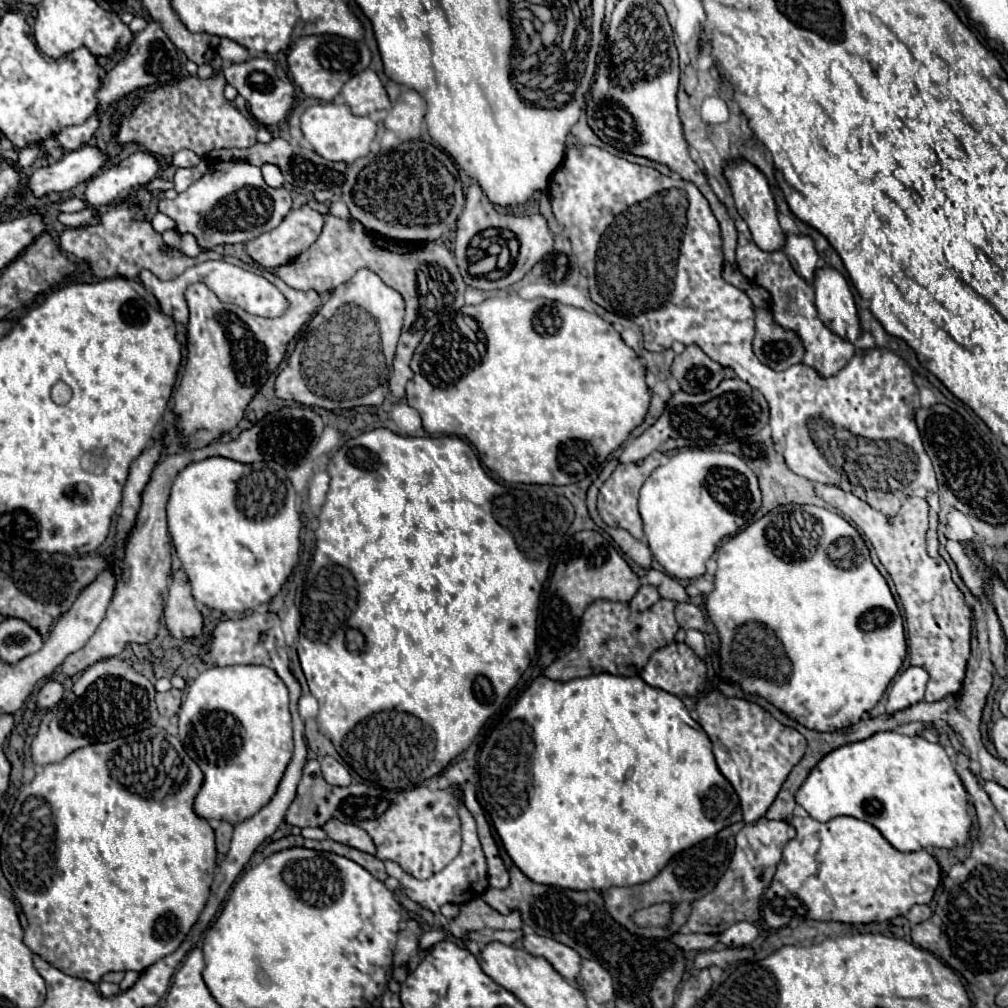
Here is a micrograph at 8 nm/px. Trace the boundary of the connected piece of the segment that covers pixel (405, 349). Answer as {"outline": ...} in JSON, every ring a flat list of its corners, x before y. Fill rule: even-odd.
{"outline":[[327,216,323,232,313,242,313,246,309,246,303,254,299,254,297,260,289,262,287,266,275,268,275,274,295,290,317,290,319,294,323,294,347,282,359,268,373,270,387,286,395,288,405,298,407,314,405,314,405,324,399,338,397,354,395,354,397,362,411,360,423,334,439,322,441,314,445,316,449,312,457,312,463,306,465,282,459,274,453,254,441,242,427,242,425,246,397,246,393,242,387,242,379,236,369,234,367,230,363,230,361,224,355,224,351,228,349,222,337,216],[421,266,423,268,431,266,431,292,425,296,421,296,421,290,419,290],[421,298,423,298,423,316,419,312]]}

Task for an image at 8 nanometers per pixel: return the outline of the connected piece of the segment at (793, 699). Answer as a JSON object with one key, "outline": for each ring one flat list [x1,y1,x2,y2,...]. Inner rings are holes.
{"outline":[[783,504,767,512,763,518,757,522,745,526,739,530,735,536,727,538,723,542,719,554,717,554,717,572,715,572,715,588,705,600,705,610,709,620,713,622,719,638,719,678,729,680,737,684,745,694,755,694,771,702,775,708,779,708,785,716,795,720,797,724,817,730,817,732,837,732,843,730,855,722,859,722,861,714,871,710,883,696,887,684,893,680,893,676,899,672,903,658,907,654,907,644,905,644,905,632,903,632,903,620,901,612,897,608,897,602,893,600,893,594,885,582,885,578,879,574,879,570,873,566,869,558,869,550,859,536,859,532,839,514,819,508,819,506,799,506,799,504],[779,642,783,644,785,654,779,654],[791,662,791,674,783,682,769,682,763,680,763,670,775,670]]}

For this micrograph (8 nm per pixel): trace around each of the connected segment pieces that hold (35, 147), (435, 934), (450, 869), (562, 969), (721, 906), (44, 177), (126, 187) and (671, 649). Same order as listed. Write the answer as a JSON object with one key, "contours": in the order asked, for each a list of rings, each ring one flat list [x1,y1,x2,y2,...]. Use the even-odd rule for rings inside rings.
{"contours":[[[35,142,35,144,31,144,31,146,25,146,25,148,19,152,19,166,21,166,21,168,31,166,31,164,35,162,39,150,41,150,41,142]],[[429,930,423,938,421,938,421,946,427,946,427,948,431,948,433,944,437,944,437,942,441,942,441,940,445,940,449,934,445,932,445,930]],[[459,806,459,818,461,818,461,826,463,826,463,846,461,846,461,852,459,856,449,864,445,866,441,872,433,874,431,878,427,880,415,880,413,876,407,876,397,862,391,862,387,860,385,862,385,870,389,876,397,878,405,890,405,894,419,902,421,906,429,908,431,912,439,912,439,908,443,904,465,904,469,900,475,900,479,896,485,894,487,886,489,886,489,880,487,880,487,860,485,860,485,854,481,850,481,842,479,842,479,836,477,836,477,826,475,826,475,818,471,818,471,812,463,806]],[[529,932,523,936,523,948,531,956,545,958,563,978,567,978,569,982,575,982,579,968,581,968,581,956,575,950,571,950,569,946]],[[761,818,757,824,743,826,737,834,737,848,735,848,735,854,733,854,723,878,717,882,713,892,709,892,707,896,703,896,701,900,695,900,691,904,691,914,685,922,685,926,681,928,681,932,721,934,735,922,759,920,761,918,759,898,765,892,765,888,771,884,777,864,781,862,783,846,791,838,795,838,795,828,783,820]],[[93,144,81,146,79,150,67,152,59,162,39,168,29,178,29,190,37,198,49,192,65,192,81,182,87,182,97,170,107,164,109,156]],[[135,152,123,162,103,170,87,182,85,200,89,206,109,206,123,194,149,184,159,170,159,162,149,152]],[[673,642,669,646,665,646,665,648,659,648,655,654,651,654,645,668,641,670,641,678,649,686,661,688,661,690,671,692,671,694,675,694,679,698,697,696,697,694,705,692,705,688,709,686,707,664,703,660,699,660,699,656,695,656,693,650,687,644,679,644,679,642]]]}

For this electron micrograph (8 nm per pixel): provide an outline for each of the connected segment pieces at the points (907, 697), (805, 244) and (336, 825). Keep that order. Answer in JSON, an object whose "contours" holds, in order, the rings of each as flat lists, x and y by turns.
{"contours":[[[907,668,897,676,889,690,889,700,887,700,887,714,899,712,907,706,913,706,923,700,925,694,925,684,929,680,929,674,923,668]],[[787,234,783,252,787,254,795,272,807,282,813,282,813,274,817,268,817,252,813,246,813,238,801,234]],[[331,818,325,822,323,826,325,834,339,842,339,844,347,844,351,848,357,848,361,852,367,852,367,854,375,854,375,844,373,840,369,838,369,834,365,830,361,830,359,826,351,826,351,824,345,824,345,822,339,822,337,818]]]}

